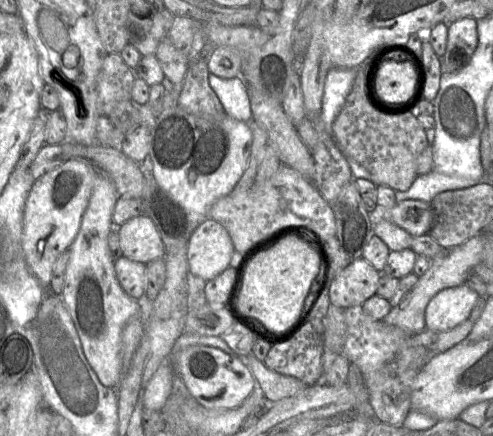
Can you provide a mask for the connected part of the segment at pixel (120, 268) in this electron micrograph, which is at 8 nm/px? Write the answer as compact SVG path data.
M124 256L114 263L115 275L124 292L138 301L146 291L146 265Z

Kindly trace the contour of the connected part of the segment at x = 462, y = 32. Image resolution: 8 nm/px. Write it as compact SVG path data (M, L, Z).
M458 19L448 25L446 51L441 59L442 73L457 73L465 68L477 47L477 20Z

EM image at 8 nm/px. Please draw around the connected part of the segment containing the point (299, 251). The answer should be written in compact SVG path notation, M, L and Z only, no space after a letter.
M295 236L285 237L248 264L236 299L238 313L260 322L271 334L283 334L303 313L318 269L319 256L313 248Z

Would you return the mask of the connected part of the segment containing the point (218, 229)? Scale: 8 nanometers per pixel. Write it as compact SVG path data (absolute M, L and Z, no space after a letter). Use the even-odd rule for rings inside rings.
M206 219L188 240L188 271L208 282L231 265L234 252L234 245L225 227L213 219Z

